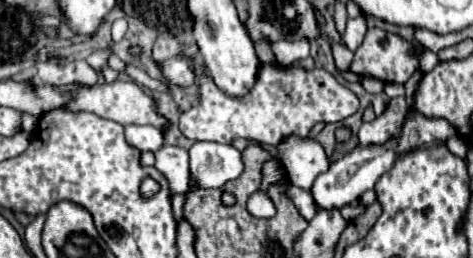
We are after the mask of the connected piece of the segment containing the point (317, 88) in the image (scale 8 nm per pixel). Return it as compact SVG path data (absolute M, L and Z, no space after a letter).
M263 64L253 90L241 100L223 94L207 76L199 80L199 90L199 106L193 106L181 114L179 128L191 140L213 140L223 144L229 144L239 136L271 146L289 134L307 138L309 130L317 122L341 122L343 118L355 114L359 108L357 96L321 68L307 72L303 68Z

